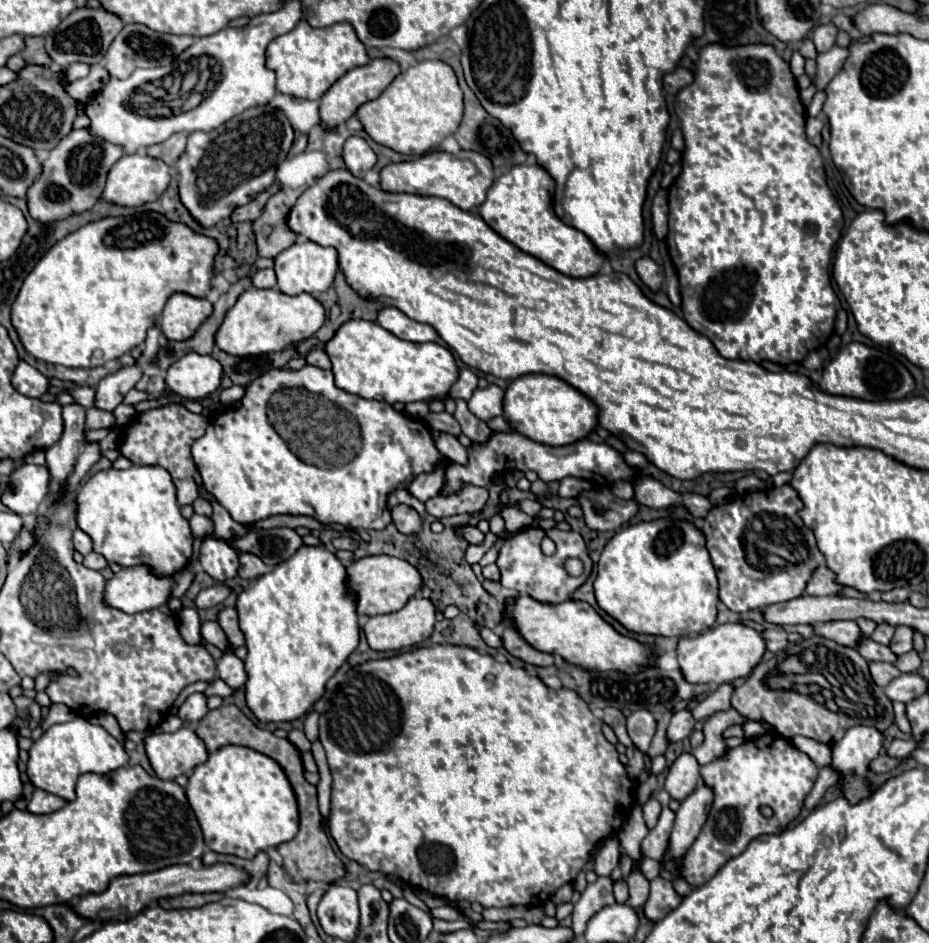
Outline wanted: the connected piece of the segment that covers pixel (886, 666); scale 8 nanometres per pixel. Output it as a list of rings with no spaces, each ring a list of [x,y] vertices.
[[[870,661],[870,673],[872,673],[872,679],[876,681],[878,687],[884,687],[888,685],[894,677],[900,675],[900,671],[892,665],[892,663],[878,663],[878,661]]]

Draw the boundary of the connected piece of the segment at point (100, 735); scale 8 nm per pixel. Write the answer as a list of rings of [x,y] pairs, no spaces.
[[[76,717],[68,723],[52,725],[32,747],[28,759],[28,777],[34,787],[44,789],[52,795],[58,795],[66,801],[74,801],[74,785],[82,773],[110,773],[128,763],[124,745],[114,739],[100,725],[92,725],[82,717]]]

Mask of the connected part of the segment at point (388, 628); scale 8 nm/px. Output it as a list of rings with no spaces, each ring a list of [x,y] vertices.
[[[412,597],[400,611],[370,617],[368,623],[364,625],[364,633],[366,633],[366,639],[374,651],[398,651],[398,649],[412,647],[412,645],[418,645],[418,643],[430,639],[434,621],[436,621],[434,615],[436,615],[436,609],[428,599]]]

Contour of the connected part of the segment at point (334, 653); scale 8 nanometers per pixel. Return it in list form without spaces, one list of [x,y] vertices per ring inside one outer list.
[[[302,545],[288,561],[282,561],[274,567],[274,571],[258,577],[252,587],[238,595],[236,611],[248,647],[248,657],[244,661],[248,673],[248,681],[244,685],[246,703],[264,723],[294,721],[308,713],[314,701],[322,697],[326,681],[342,667],[360,641],[356,593],[348,587],[346,567],[326,545]]]

